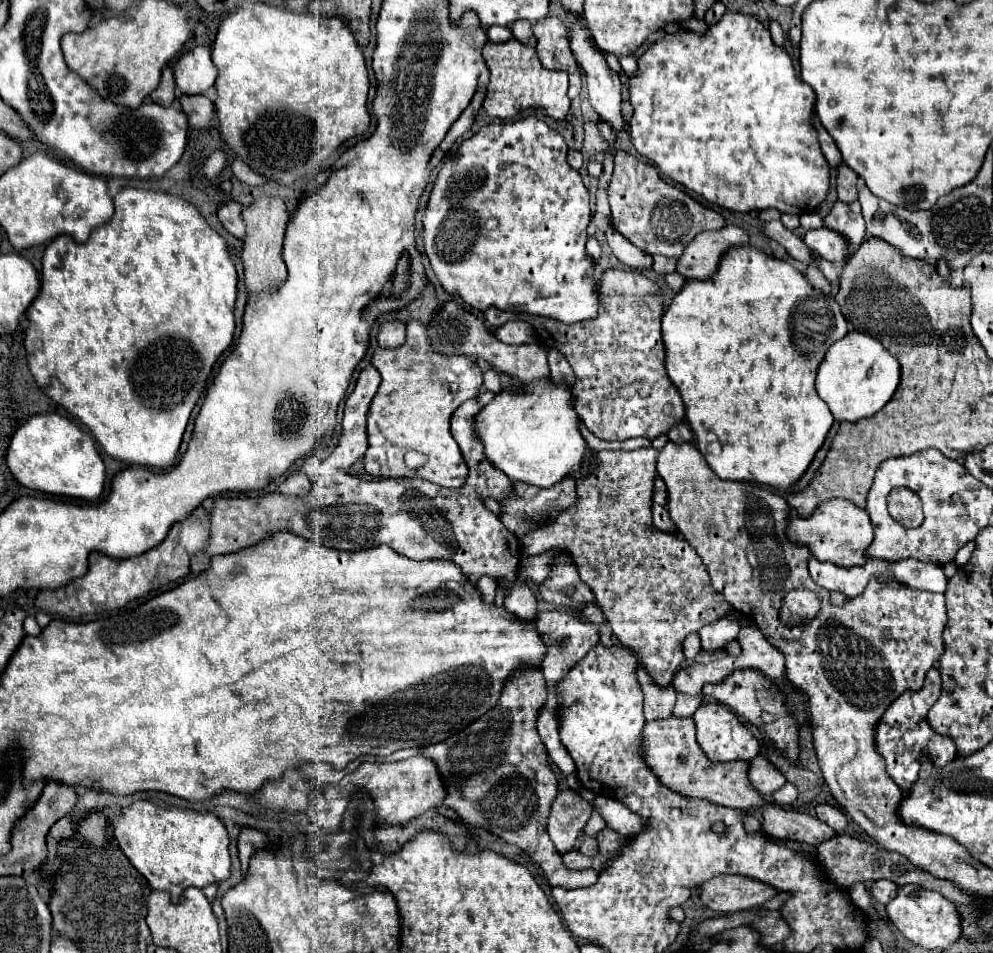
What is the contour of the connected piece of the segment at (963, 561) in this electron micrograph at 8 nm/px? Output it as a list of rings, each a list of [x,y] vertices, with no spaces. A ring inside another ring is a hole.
[[[970,541],[963,545],[963,547],[957,551],[957,555],[955,555],[955,565],[966,565],[969,562],[974,549],[974,541]]]

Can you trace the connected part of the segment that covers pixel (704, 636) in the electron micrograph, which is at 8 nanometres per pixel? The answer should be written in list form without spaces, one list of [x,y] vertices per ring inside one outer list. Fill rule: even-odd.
[[[731,609],[731,615],[725,615],[723,619],[717,619],[715,623],[707,623],[707,627],[703,627],[699,631],[701,647],[705,651],[723,649],[727,641],[737,639],[739,631],[741,631],[741,627],[739,627],[739,623],[735,623],[735,609]]]

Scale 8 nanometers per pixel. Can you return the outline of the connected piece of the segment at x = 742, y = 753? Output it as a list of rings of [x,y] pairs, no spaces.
[[[709,703],[709,705],[701,705],[695,715],[695,729],[697,729],[697,743],[701,747],[701,751],[705,751],[705,755],[715,761],[715,763],[725,763],[725,761],[751,761],[761,753],[761,743],[757,737],[753,737],[753,733],[749,731],[749,727],[745,723],[739,721],[739,717],[727,709],[721,703]]]

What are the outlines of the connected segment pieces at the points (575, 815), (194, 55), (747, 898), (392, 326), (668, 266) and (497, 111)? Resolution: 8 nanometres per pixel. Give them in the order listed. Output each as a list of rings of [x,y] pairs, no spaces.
[[[567,787],[565,791],[559,791],[547,819],[547,833],[559,853],[573,849],[579,833],[591,817],[591,811],[591,803],[583,799],[577,789]]]
[[[195,47],[189,53],[181,55],[173,73],[183,95],[207,93],[217,77],[217,71],[211,63],[209,47]]]
[[[719,875],[701,885],[701,901],[721,913],[761,907],[777,893],[771,885],[743,875]]]
[[[399,321],[383,323],[377,335],[377,341],[379,341],[379,347],[385,347],[385,349],[401,347],[405,343],[405,325]]]
[[[655,255],[653,257],[653,271],[655,273],[671,273],[675,271],[675,265],[677,265],[677,259],[669,259],[669,257],[661,257],[661,255]]]
[[[511,39],[507,43],[491,43],[487,41],[483,47],[485,63],[491,71],[491,83],[487,89],[487,97],[483,101],[483,109],[489,117],[509,119],[515,115],[547,115],[553,119],[565,119],[569,113],[569,97],[567,87],[569,79],[563,71],[545,69],[537,59],[537,51]]]

